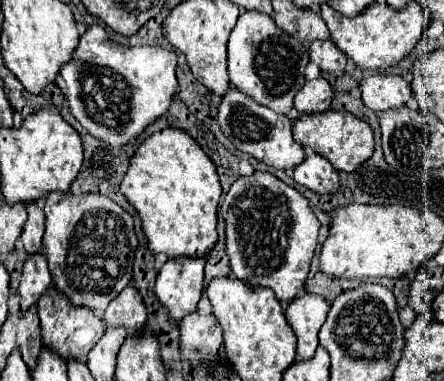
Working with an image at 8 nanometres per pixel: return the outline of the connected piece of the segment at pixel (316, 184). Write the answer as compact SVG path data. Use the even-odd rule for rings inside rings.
M309 152L303 164L293 170L293 180L315 194L337 194L339 192L339 174L337 170L323 160L323 156Z

